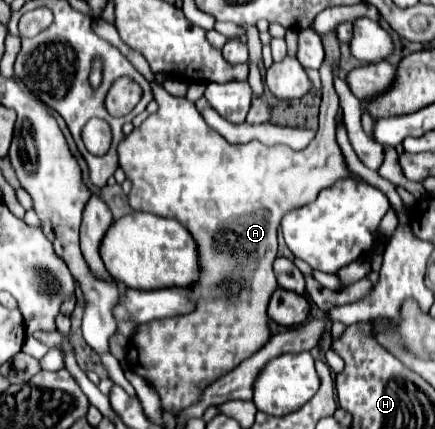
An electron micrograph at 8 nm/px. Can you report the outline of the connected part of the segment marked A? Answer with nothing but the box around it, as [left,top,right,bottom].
[94,19,354,411]

